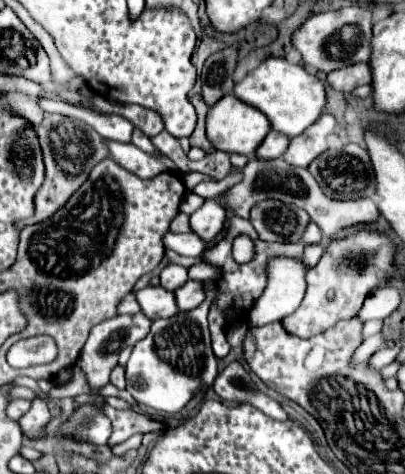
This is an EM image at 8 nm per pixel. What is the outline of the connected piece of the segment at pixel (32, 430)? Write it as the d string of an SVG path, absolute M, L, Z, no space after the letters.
M34 399L30 411L18 419L24 435L28 439L42 439L46 437L46 425L50 423L48 405L42 399Z

